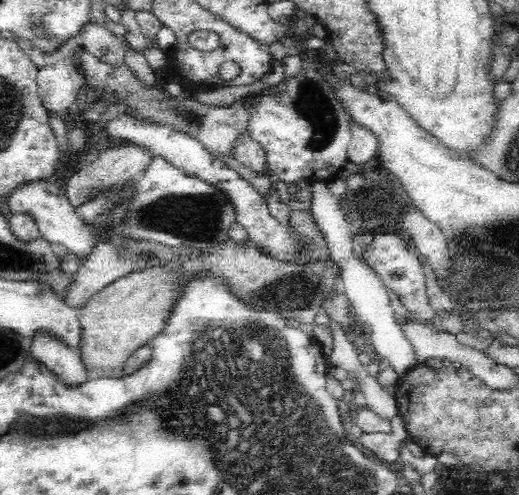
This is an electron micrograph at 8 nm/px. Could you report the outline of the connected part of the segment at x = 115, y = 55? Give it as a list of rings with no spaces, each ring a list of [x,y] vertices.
[[[83,26],[81,37],[86,52],[90,52],[107,66],[125,65],[122,42],[106,26]]]

